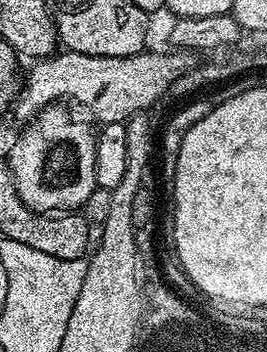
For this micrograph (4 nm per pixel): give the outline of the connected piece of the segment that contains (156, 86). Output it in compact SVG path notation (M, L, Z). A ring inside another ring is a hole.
M66 50L56 51L53 56L46 56L44 60L36 60L30 65L31 73L27 76L27 89L22 89L21 98L23 94L23 108L28 114L34 114L39 111L40 108L45 108L54 105L56 102L67 102L63 100L76 100L83 108L88 108L93 115L99 119L98 123L100 125L104 124L121 124L131 119L132 116L136 114L146 113L147 108L151 108L163 95L168 91L169 93L174 89L175 79L178 76L182 76L184 72L188 71L189 63L187 64L188 57L184 55L182 51L179 50L144 50L133 54L132 56L94 56L93 54L81 54L80 52L68 52Z

